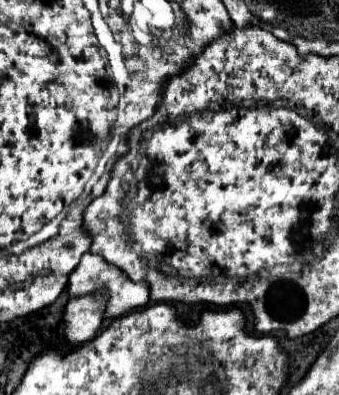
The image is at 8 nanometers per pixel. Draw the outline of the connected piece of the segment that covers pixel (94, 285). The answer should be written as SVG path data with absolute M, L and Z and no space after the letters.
M87 251L79 265L75 267L73 275L69 277L69 297L75 297L75 295L87 295L99 287L105 287L109 291L109 303L107 303L107 309L105 309L105 317L117 317L117 315L123 315L131 309L137 309L137 307L143 307L149 303L149 285L147 283L133 283L125 271L121 271L119 267L111 265L111 263L105 263L105 259L101 259L101 255L93 255L91 251Z

